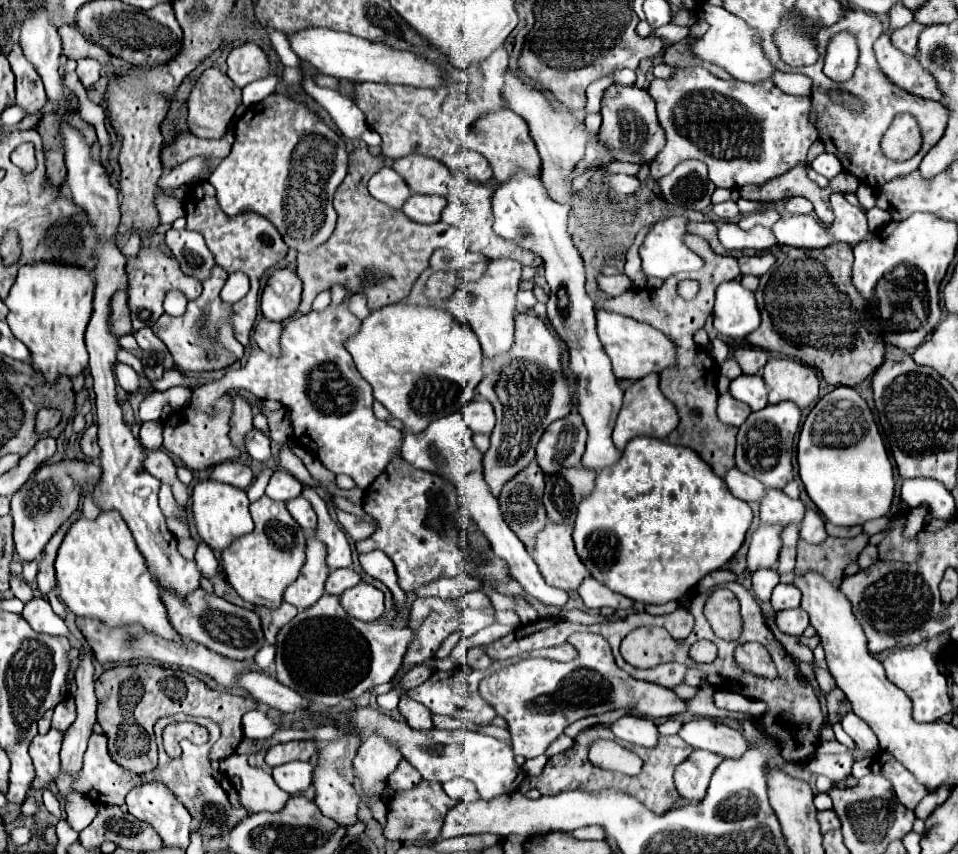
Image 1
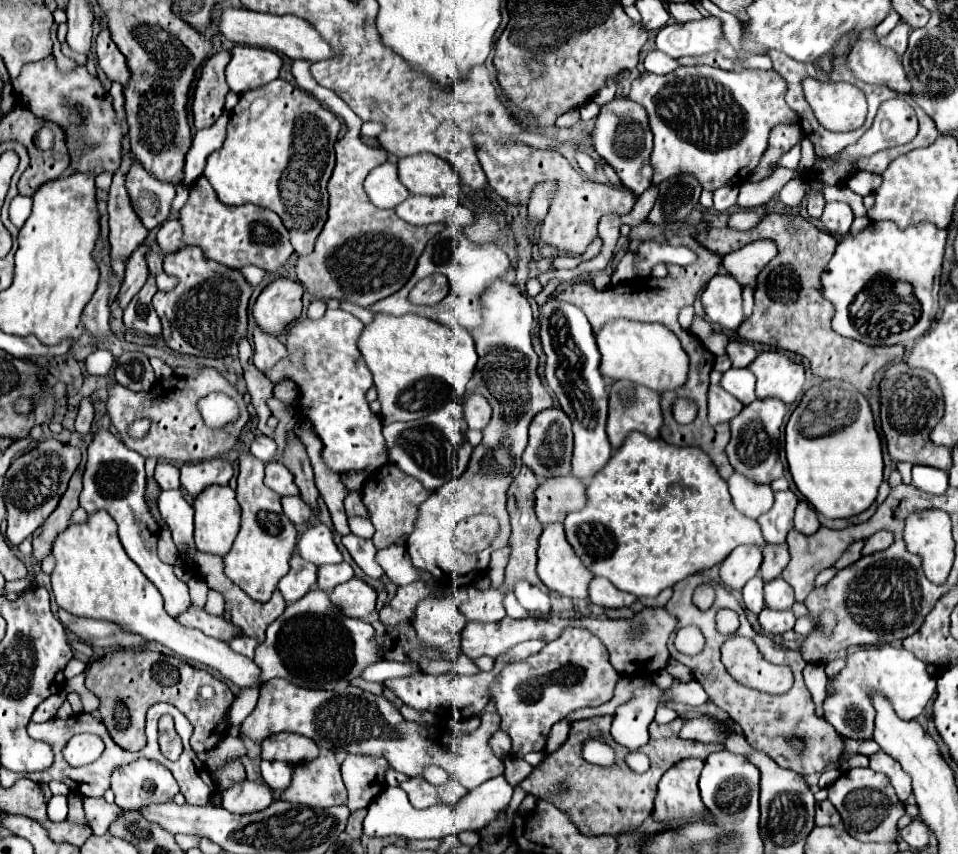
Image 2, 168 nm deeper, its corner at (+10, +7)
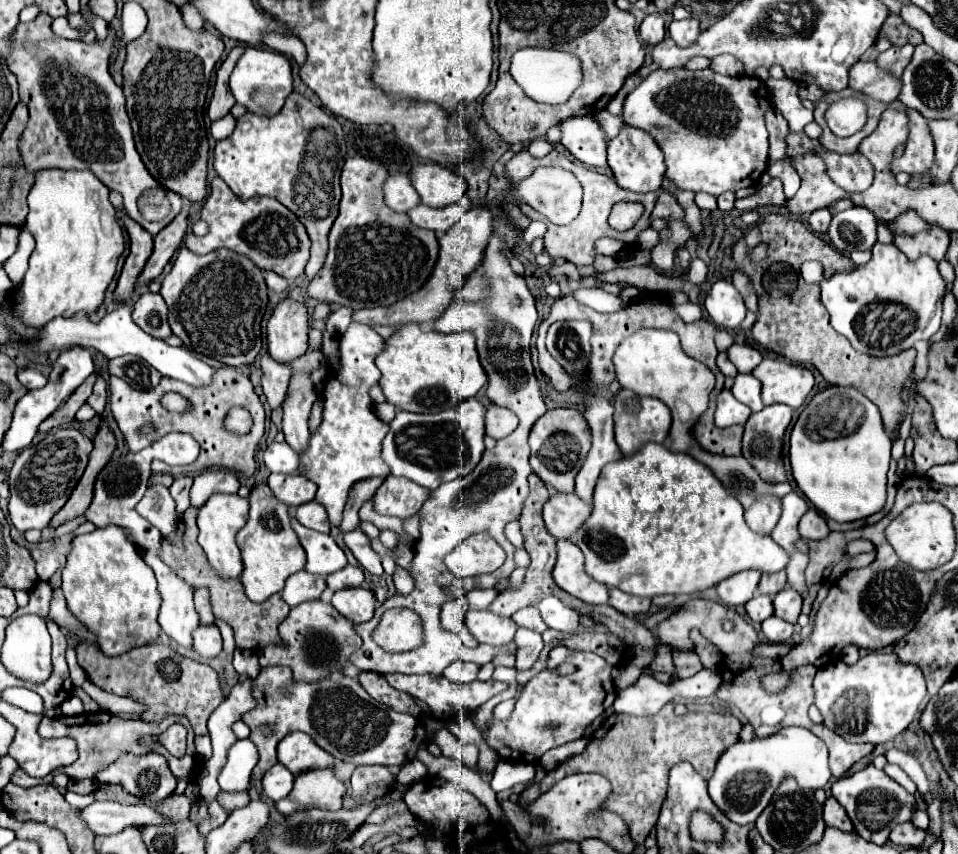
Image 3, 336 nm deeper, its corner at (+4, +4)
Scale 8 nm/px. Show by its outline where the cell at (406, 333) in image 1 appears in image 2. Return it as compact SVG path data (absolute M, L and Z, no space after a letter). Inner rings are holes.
M378 313L370 325L364 327L358 349L368 365L368 369L374 375L374 385L378 389L378 401L382 403L382 423L394 423L394 421L412 421L420 419L426 413L444 407L450 401L462 399L466 393L466 385L472 379L478 355L474 349L474 339L470 331L462 327L448 327L442 323L436 323L432 319L406 313L402 317L384 315Z

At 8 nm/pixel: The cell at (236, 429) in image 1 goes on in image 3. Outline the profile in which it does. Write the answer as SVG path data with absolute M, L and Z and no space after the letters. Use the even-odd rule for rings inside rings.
M266 484L254 486L248 500L250 500L250 516L246 526L236 536L244 562L244 572L240 574L240 580L244 584L246 596L252 602L264 602L284 588L288 576L304 568L306 552L298 542L298 536L290 524L290 512L288 512L290 508L280 500L276 500L276 496Z

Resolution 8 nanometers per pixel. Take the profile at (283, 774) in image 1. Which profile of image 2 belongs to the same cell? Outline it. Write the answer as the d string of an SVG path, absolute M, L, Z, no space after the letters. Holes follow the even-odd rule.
M262 761L262 779L272 791L284 791L292 779L292 767L282 761Z

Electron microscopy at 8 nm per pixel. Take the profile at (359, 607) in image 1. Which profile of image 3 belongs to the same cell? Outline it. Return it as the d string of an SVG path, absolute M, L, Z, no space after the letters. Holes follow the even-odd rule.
M366 586L344 588L344 590L334 592L332 606L342 616L346 616L348 620L352 620L354 624L360 624L360 622L372 620L374 610L376 610L376 596Z

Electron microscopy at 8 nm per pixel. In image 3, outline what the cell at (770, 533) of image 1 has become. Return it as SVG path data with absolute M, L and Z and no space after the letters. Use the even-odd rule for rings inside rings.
M744 570L744 572L736 572L734 576L728 576L718 584L720 602L728 608L746 604L754 596L758 580L760 580L758 570Z

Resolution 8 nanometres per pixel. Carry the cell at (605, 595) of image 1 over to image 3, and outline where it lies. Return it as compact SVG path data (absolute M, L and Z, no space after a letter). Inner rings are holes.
M610 588L610 602L612 608L616 608L622 614L646 614L650 610L650 600L648 598L638 598L632 594L626 594L618 588Z

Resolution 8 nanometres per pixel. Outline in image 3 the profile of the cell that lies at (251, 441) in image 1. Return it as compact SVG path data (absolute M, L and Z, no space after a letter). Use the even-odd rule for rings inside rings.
M270 442L268 448L264 450L264 464L270 472L282 472L282 474L292 474L298 468L298 456L288 448L286 442Z

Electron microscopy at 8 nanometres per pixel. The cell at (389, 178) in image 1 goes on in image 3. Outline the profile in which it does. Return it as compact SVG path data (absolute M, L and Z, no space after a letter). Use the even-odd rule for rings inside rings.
M402 172L390 174L384 182L382 192L384 192L384 202L396 212L408 212L410 208L420 204L418 192L412 188L410 178Z

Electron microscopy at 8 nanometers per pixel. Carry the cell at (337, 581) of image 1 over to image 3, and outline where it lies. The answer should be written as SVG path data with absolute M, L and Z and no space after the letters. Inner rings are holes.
M346 566L334 574L330 574L326 578L326 584L330 590L342 590L342 588L350 588L350 586L360 586L364 582L364 572L356 566Z

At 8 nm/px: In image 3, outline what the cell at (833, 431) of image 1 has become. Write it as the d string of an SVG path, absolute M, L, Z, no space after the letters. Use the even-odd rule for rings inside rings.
M832 386L818 392L802 410L790 436L790 464L792 476L804 496L826 516L836 522L852 522L880 512L887 497L887 472L890 466L892 440L884 430L878 408L856 388Z

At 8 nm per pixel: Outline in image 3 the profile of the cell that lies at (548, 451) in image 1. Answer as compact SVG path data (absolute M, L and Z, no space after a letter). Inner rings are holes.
M572 408L548 410L532 426L530 450L530 466L544 484L548 484L554 492L574 492L574 476L582 468L590 450L590 432L580 412Z

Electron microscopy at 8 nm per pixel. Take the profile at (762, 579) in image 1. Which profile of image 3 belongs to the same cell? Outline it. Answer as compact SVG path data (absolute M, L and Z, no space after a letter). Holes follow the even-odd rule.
M756 592L754 598L750 602L746 602L746 614L754 622L762 622L762 620L770 618L774 614L774 610L772 610L772 598L762 596L760 592Z

